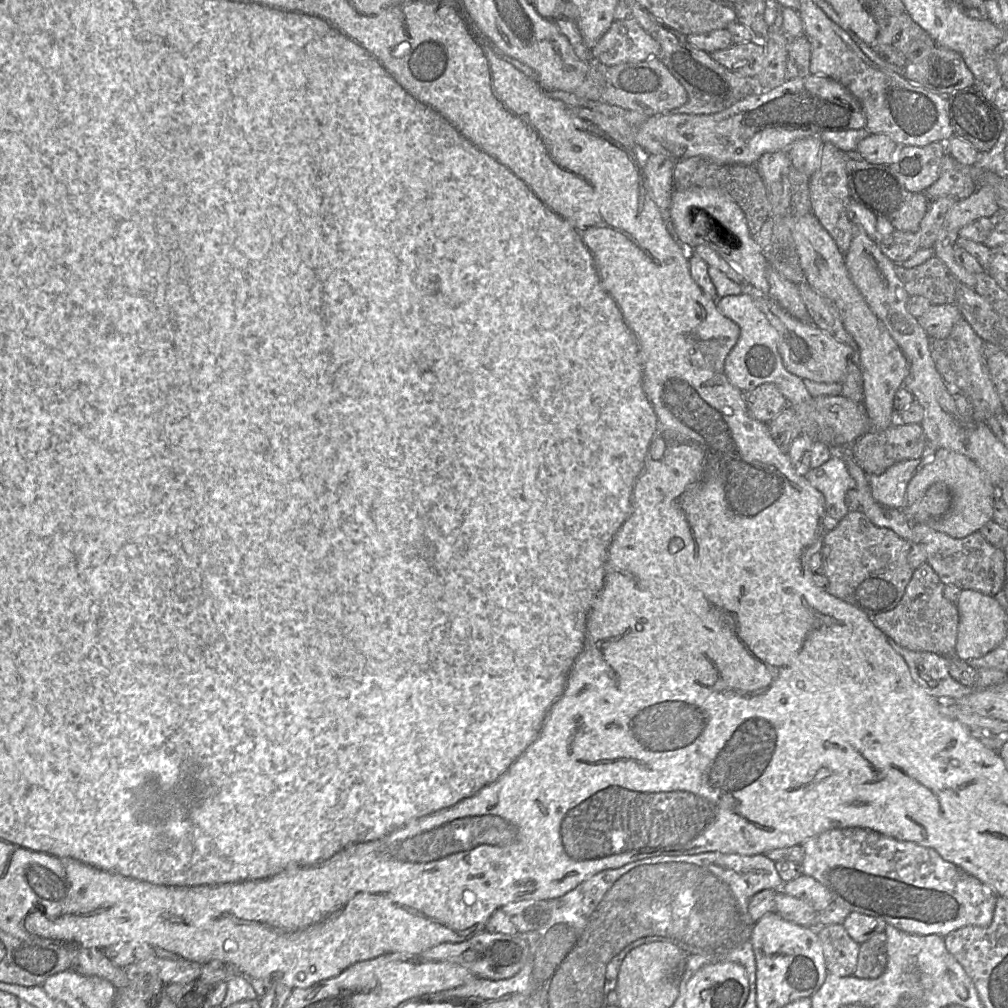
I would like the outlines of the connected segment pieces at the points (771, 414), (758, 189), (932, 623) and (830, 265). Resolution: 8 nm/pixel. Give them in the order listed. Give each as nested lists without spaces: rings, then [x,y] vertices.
[[[762,384],[745,392],[744,398],[750,416],[762,423],[770,422],[788,405],[774,384]]]
[[[692,157],[676,162],[673,177],[675,189],[704,187],[729,195],[743,211],[752,237],[759,233],[763,224],[770,218],[771,205],[767,198],[766,188],[754,166],[721,165],[704,157]]]
[[[928,563],[913,573],[900,602],[891,610],[870,617],[873,624],[898,645],[911,651],[925,651],[941,656],[956,655],[959,612],[955,603],[943,594],[945,584]]]
[[[809,213],[797,220],[793,220],[791,231],[801,268],[806,276],[806,282],[835,305],[846,331],[852,336],[856,343],[860,353],[860,368],[863,378],[863,404],[872,430],[883,431],[894,422],[894,396],[896,391],[904,385],[905,379],[909,374],[909,362],[883,322],[874,314],[861,292],[853,283],[845,265],[844,254],[839,250],[832,237],[821,225],[817,217],[813,213]]]

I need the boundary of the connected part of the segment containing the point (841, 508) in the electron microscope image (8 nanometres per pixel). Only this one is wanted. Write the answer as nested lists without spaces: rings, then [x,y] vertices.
[[[834,453],[820,467],[810,468],[804,477],[823,494],[824,526],[827,531],[834,529],[850,511],[845,500],[847,491],[856,487],[856,482],[850,476],[845,460]]]

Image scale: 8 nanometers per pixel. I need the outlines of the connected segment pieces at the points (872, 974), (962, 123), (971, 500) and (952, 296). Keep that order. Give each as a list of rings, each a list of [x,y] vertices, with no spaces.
[[[882,932],[860,945],[857,966],[853,975],[863,979],[875,979],[883,974],[886,966],[887,935]]]
[[[975,87],[944,96],[954,136],[971,144],[979,153],[992,149],[1003,130],[1001,112]]]
[[[940,448],[910,480],[907,486],[907,506],[921,499],[927,489],[937,482],[942,482],[951,489],[953,500],[945,514],[925,521],[929,527],[953,538],[963,538],[979,531],[987,522],[993,520],[993,503],[998,487],[972,459],[957,451]]]
[[[936,256],[912,268],[895,264],[895,271],[910,296],[925,297],[932,305],[955,303],[960,282]]]

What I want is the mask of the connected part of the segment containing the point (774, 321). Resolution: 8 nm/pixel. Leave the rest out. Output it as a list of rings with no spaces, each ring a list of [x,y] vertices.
[[[749,284],[743,286],[744,292],[750,292],[759,309],[778,333],[778,350],[784,367],[801,379],[818,383],[841,383],[844,378],[852,348],[832,337],[809,321],[801,321],[790,315],[776,301],[756,292]]]

